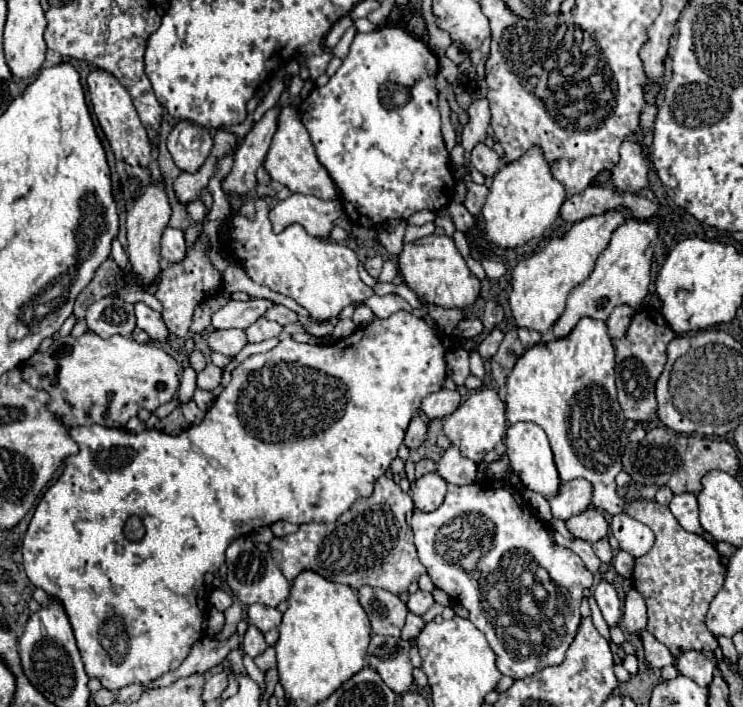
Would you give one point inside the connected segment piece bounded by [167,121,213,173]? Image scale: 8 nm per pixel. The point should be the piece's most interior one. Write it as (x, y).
(190, 161)

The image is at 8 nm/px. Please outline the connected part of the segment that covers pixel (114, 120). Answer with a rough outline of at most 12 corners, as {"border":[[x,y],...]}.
{"border":[[91,71],[89,99],[115,159],[147,167],[151,143],[127,89]]}

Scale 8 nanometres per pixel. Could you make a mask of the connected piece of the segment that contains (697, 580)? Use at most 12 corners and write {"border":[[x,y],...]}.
{"border":[[665,505],[625,513],[655,533],[633,587],[647,631],[675,659],[713,657],[705,613],[725,583],[721,555]]}

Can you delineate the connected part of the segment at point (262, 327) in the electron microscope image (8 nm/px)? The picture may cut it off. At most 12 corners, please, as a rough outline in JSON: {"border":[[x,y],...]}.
{"border":[[265,317],[245,329],[247,343],[279,337],[283,327]]}

